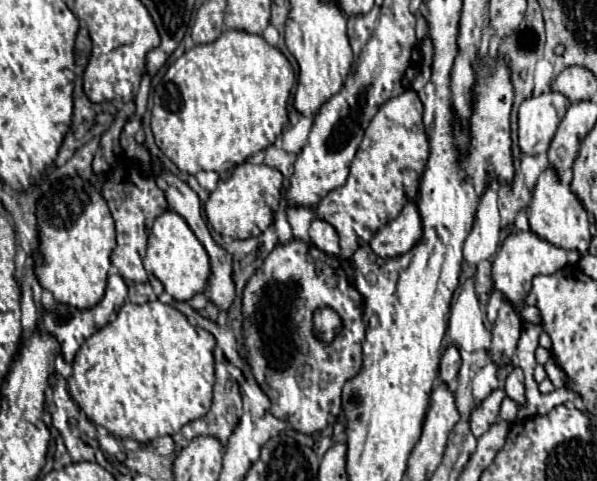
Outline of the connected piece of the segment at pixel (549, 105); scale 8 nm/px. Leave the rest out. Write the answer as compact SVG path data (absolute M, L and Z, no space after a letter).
M560 92L530 96L518 110L518 142L522 154L542 154L568 108L570 100Z

